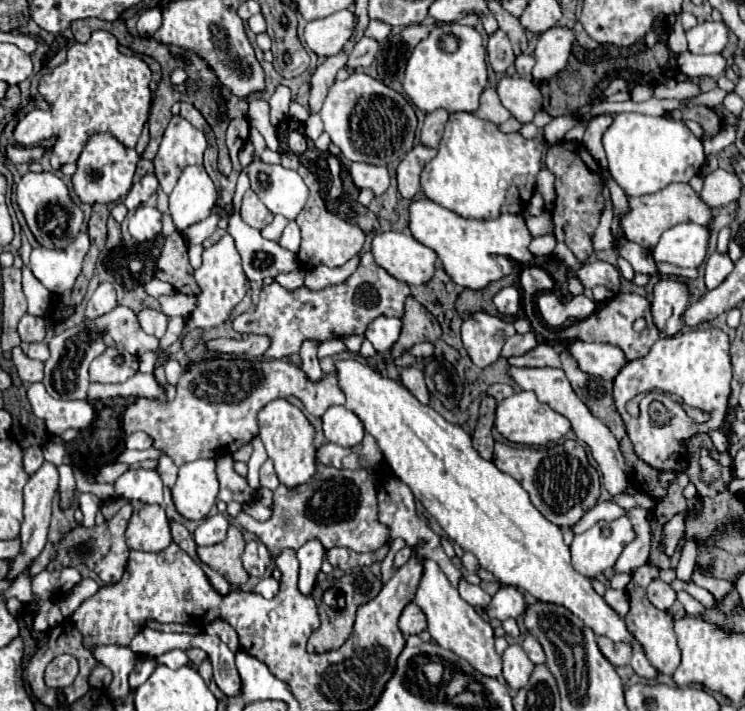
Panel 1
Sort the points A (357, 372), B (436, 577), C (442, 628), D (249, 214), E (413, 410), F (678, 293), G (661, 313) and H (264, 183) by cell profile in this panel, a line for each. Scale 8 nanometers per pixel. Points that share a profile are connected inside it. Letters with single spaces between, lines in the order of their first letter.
A E
B C
D
F G
H

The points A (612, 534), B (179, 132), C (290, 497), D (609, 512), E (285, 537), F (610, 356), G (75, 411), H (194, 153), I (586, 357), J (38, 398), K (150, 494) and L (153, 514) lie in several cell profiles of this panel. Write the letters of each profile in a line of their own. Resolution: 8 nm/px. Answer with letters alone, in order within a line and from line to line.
A
B H
C E
D
F I
G J
K
L

